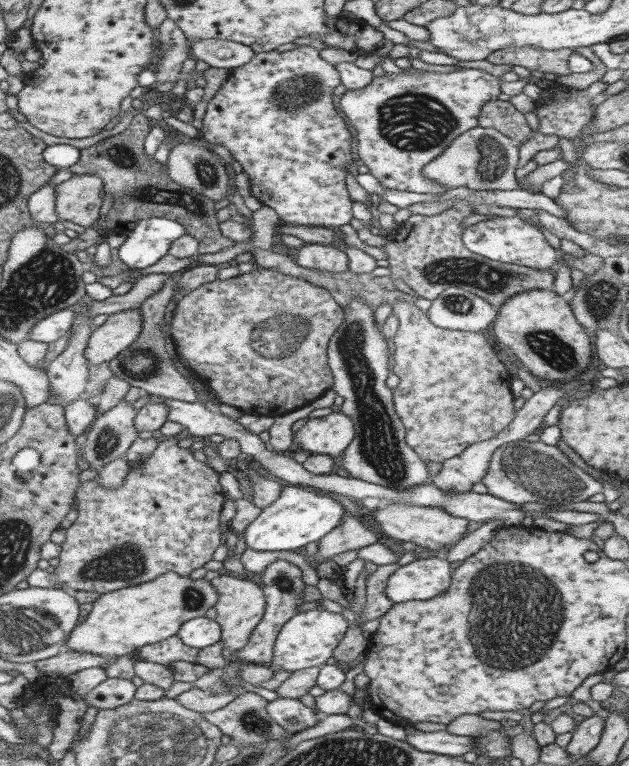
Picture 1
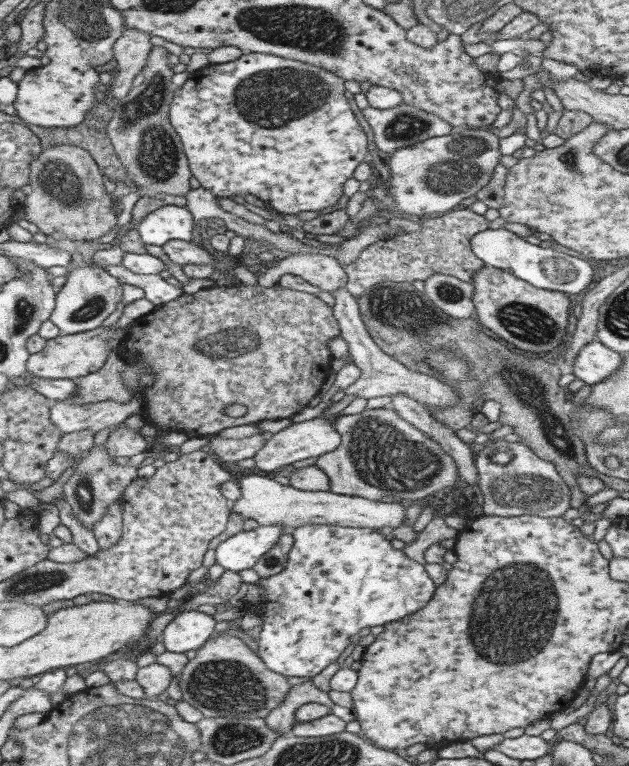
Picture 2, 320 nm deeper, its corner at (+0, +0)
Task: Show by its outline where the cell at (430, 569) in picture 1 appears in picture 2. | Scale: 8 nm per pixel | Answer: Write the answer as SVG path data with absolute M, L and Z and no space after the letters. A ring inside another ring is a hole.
M304 525L290 531L293 545L283 571L256 583L263 589L258 612L262 625L257 638L257 656L277 674L311 678L335 663L349 646L349 638L361 628L382 626L423 608L436 590L424 566L395 550L379 530L334 525Z

